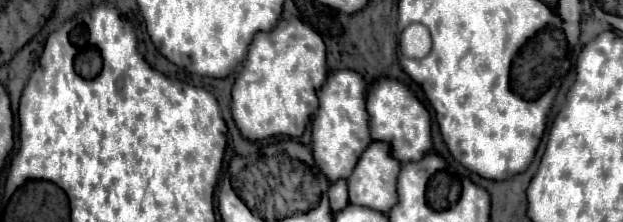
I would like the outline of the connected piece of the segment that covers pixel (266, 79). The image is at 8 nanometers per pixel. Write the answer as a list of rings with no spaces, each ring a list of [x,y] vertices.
[[[299,18],[279,20],[279,24],[269,30],[253,36],[253,42],[249,46],[249,54],[241,64],[239,76],[231,90],[231,114],[241,130],[241,134],[249,140],[261,140],[275,134],[287,134],[293,138],[299,138],[311,118],[311,114],[317,110],[319,100],[317,92],[323,86],[327,78],[327,56],[325,56],[325,42],[323,38],[307,24],[303,24]]]

